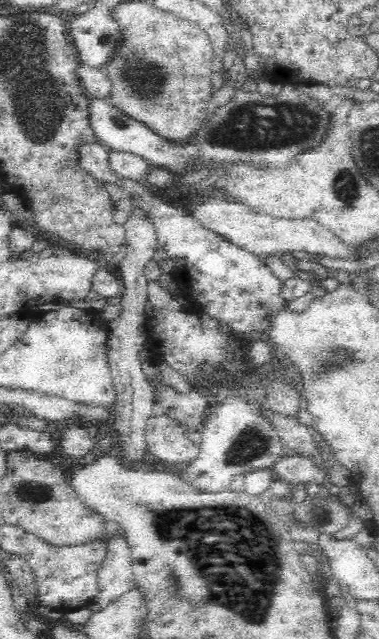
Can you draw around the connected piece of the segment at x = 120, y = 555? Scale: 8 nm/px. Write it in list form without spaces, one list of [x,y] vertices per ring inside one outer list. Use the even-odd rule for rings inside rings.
[[[122,532],[105,536],[108,551],[98,573],[99,594],[88,606],[96,610],[127,592],[134,584],[131,547]]]

